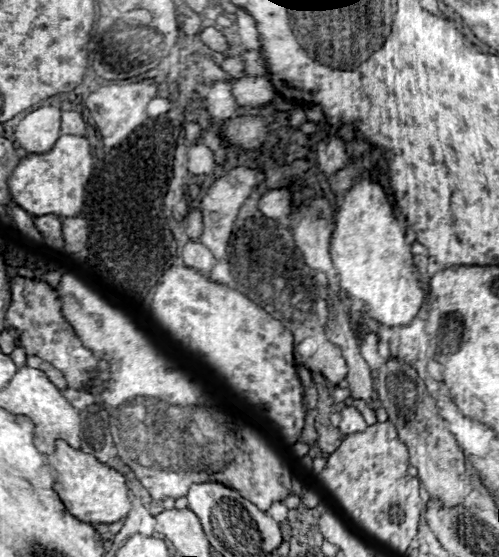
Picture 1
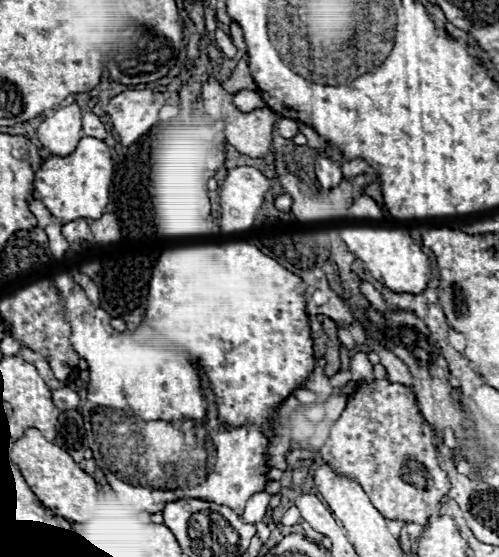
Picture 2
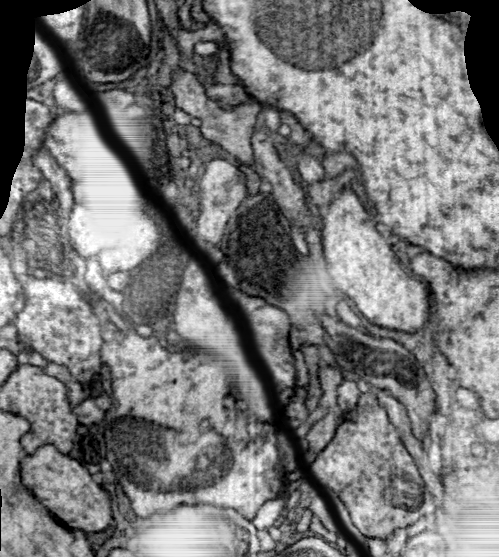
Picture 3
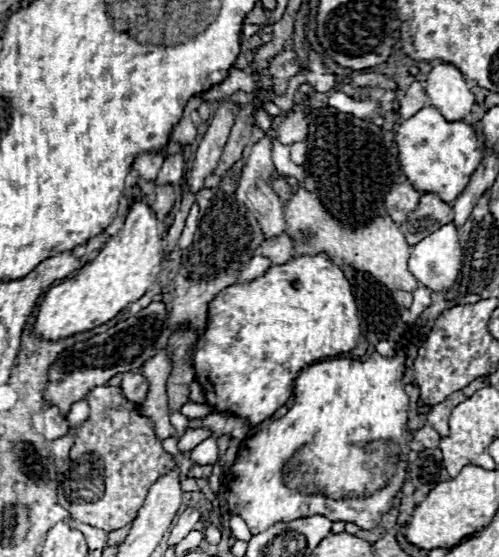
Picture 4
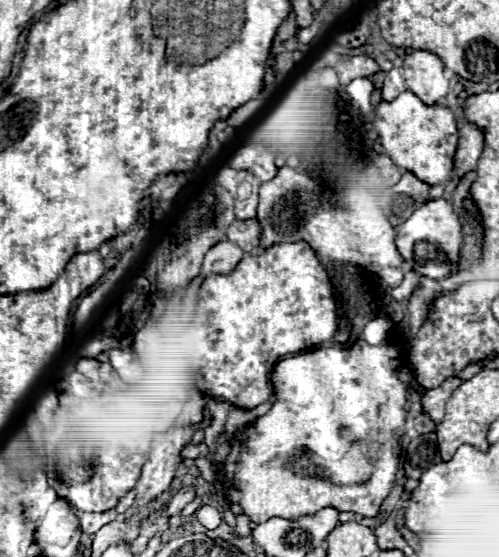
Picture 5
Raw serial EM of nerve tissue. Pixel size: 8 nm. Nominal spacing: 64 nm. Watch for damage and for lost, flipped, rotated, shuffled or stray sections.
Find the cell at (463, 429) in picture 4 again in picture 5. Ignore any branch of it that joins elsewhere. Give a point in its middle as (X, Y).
(480, 400)

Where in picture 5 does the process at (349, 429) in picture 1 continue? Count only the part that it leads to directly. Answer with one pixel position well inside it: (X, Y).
(126, 363)

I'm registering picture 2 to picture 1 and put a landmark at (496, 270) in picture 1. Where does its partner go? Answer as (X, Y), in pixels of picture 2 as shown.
(488, 237)

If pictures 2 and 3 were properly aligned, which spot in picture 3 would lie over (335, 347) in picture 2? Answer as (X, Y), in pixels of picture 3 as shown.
(324, 376)

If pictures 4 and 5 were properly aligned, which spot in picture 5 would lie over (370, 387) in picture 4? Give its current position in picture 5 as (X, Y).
(355, 376)

